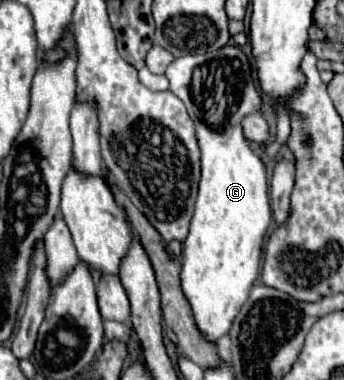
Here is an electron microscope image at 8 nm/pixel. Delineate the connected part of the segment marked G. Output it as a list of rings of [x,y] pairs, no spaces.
[[[225,45],[219,51],[207,55],[179,57],[167,67],[165,77],[171,83],[169,89],[185,103],[189,117],[195,121],[201,147],[201,181],[195,201],[195,213],[189,225],[189,235],[183,243],[181,289],[193,309],[195,325],[201,331],[203,339],[215,343],[219,337],[229,333],[239,307],[243,307],[243,303],[247,301],[247,295],[259,275],[263,235],[271,223],[265,165],[261,163],[259,155],[247,145],[247,139],[241,131],[243,115],[259,109],[261,95],[255,91],[253,71],[245,53],[235,45]]]

